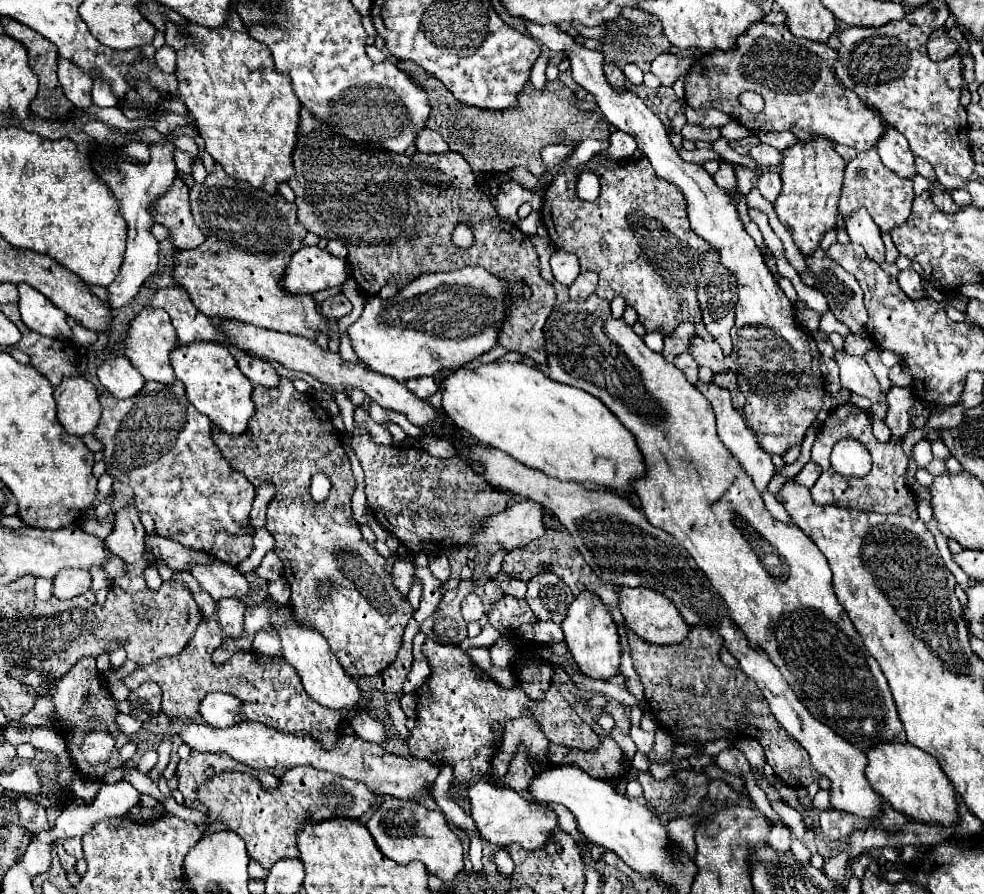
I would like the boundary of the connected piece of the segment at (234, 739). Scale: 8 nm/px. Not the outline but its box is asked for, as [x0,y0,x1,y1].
[184,721,438,801]

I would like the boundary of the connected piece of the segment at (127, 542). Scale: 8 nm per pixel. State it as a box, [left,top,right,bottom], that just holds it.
[106,507,148,593]

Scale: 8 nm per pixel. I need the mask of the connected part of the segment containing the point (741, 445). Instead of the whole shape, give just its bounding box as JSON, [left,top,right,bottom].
[696,379,774,493]

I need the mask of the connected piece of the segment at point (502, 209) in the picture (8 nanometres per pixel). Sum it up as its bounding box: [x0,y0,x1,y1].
[498,181,543,223]

